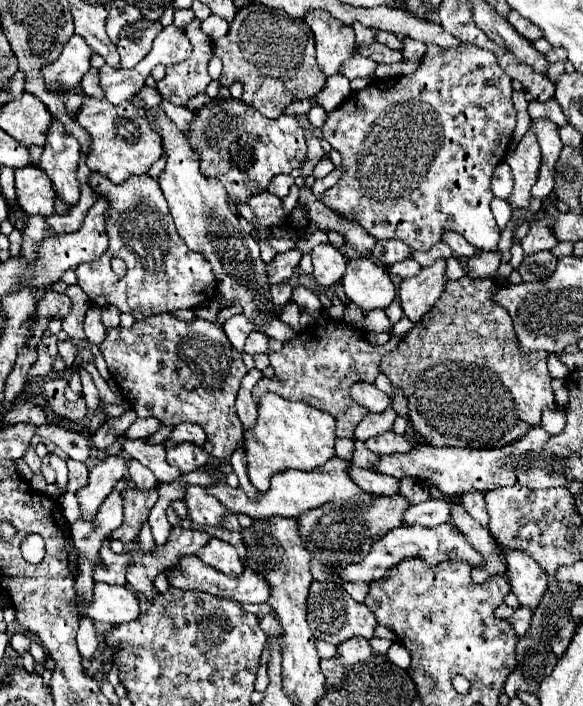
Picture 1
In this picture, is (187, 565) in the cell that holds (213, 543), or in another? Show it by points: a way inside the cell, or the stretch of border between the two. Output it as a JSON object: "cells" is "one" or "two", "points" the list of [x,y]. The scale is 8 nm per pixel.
{"cells":"two","points":[[196,555],[204,564],[228,576],[240,576],[240,574],[244,573],[245,567]]}

